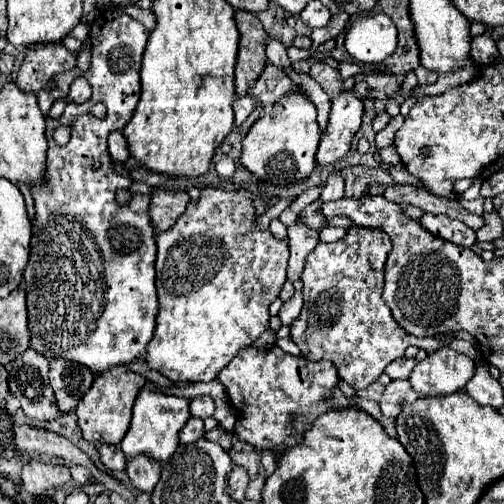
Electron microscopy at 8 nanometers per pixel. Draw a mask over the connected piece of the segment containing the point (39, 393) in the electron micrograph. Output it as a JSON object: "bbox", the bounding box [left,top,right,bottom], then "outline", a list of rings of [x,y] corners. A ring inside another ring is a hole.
{"bbox":[8,349,60,421],"outline":[[[26,349],[12,361],[8,385],[30,419],[52,421],[60,415],[54,403],[54,391],[48,383],[48,359],[34,349]]]}

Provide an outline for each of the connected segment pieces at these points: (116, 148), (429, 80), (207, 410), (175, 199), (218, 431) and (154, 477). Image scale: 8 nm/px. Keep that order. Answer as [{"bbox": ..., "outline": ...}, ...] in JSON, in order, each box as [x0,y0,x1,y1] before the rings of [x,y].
[{"bbox":[108,131,130,163],"outline":[[[120,131],[110,133],[110,137],[108,137],[108,153],[110,153],[114,163],[126,161],[130,157],[130,153],[126,149],[126,139],[124,139],[124,135]]]},{"bbox":[414,66,437,85],"outline":[[[418,66],[415,70],[414,70],[417,79],[418,79],[418,83],[420,85],[428,85],[428,84],[432,84],[434,82],[436,82],[437,80],[437,74],[433,74],[432,72],[436,72],[436,71],[430,71],[428,69],[426,69],[423,66]]]},{"bbox":[190,395,214,419],"outline":[[[208,395],[194,397],[190,401],[190,415],[192,417],[200,417],[200,419],[212,417],[214,415],[214,401],[212,401],[212,397],[208,397]]]},{"bbox":[150,191,190,233],"outline":[[[172,191],[154,193],[150,201],[150,221],[156,233],[170,229],[176,223],[176,219],[184,213],[188,203],[190,203],[188,193],[172,193]]]},{"bbox":[204,427,232,451],"outline":[[[214,427],[212,431],[208,431],[206,435],[204,435],[208,441],[214,441],[214,443],[218,443],[222,449],[226,449],[226,451],[230,451],[230,447],[232,447],[232,433],[230,431],[226,431],[224,427]]]},{"bbox":[126,457,160,493],"outline":[[[134,457],[128,459],[126,473],[130,477],[132,487],[140,489],[142,493],[152,493],[156,481],[160,479],[160,465],[148,457]]]}]

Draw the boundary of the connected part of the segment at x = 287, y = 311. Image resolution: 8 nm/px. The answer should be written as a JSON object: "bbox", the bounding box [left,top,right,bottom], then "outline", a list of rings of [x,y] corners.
{"bbox":[278,291,302,325],"outline":[[[296,291],[288,301],[284,301],[278,317],[284,325],[290,325],[300,315],[300,309],[302,309],[302,293]]]}

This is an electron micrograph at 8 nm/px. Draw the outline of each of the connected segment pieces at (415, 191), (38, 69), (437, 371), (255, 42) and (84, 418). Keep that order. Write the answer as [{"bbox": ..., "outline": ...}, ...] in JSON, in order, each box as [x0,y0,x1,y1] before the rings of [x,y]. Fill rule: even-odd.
[{"bbox":[384,183,484,231],"outline":[[[396,183],[396,185],[390,185],[386,187],[384,191],[384,197],[392,203],[398,203],[398,205],[416,205],[420,207],[422,211],[430,211],[430,213],[444,213],[448,217],[454,217],[454,219],[460,219],[462,223],[466,223],[470,229],[478,231],[482,225],[484,225],[484,219],[480,215],[474,215],[470,211],[466,211],[458,199],[448,199],[448,197],[438,197],[438,195],[432,195],[428,193],[426,189],[422,187],[416,187],[416,185],[402,185],[402,183]]]},{"bbox":[16,43,85,95],"outline":[[[85,43],[81,49],[75,53],[66,51],[64,45],[34,45],[32,49],[26,51],[26,59],[20,67],[20,73],[16,77],[16,85],[24,91],[24,93],[34,93],[38,95],[42,89],[52,89],[54,85],[54,77],[62,71],[70,71],[76,67],[77,54],[85,48]]]},{"bbox":[410,347,476,397],"outline":[[[448,347],[430,353],[420,361],[412,375],[410,385],[418,397],[440,397],[464,391],[468,379],[472,379],[476,365],[470,357],[456,353]]]},{"bbox":[234,11,266,95],"outline":[[[236,11],[234,19],[240,31],[240,47],[238,47],[236,67],[234,67],[236,93],[246,95],[250,87],[248,83],[256,81],[266,65],[266,53],[264,53],[266,31],[254,13]]]},{"bbox":[76,365,146,445],"outline":[[[124,365],[96,375],[90,391],[82,397],[82,401],[76,407],[78,425],[82,429],[84,439],[94,445],[104,445],[104,443],[118,445],[122,441],[124,433],[128,431],[130,417],[132,417],[132,405],[134,405],[134,399],[138,397],[138,393],[142,391],[144,383],[146,383],[146,379],[142,375],[130,371]]]}]

